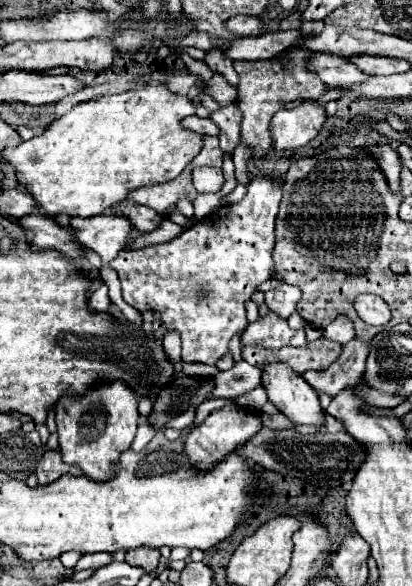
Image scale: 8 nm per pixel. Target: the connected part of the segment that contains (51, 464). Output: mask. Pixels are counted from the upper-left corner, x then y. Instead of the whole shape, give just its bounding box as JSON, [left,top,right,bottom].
[35,450,81,486]

